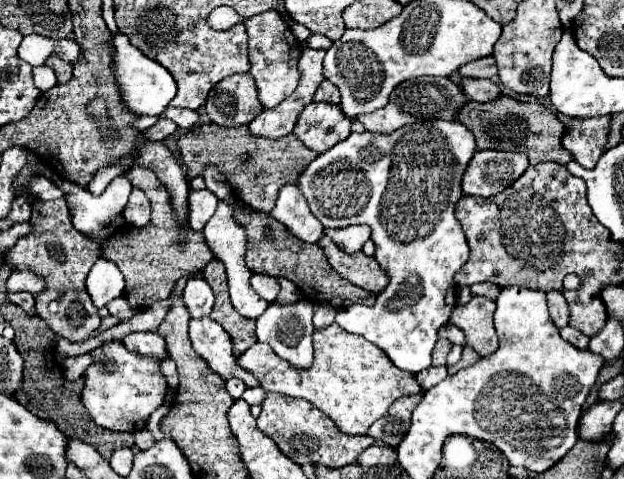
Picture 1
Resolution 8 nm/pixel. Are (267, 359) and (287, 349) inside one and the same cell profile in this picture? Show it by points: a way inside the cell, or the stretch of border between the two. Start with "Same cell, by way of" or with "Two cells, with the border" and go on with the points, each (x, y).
Two cells, with the border (257, 342), (267, 343), (278, 357), (292, 364), (296, 371), (303, 371), (313, 361), (312, 339), (315, 329)

